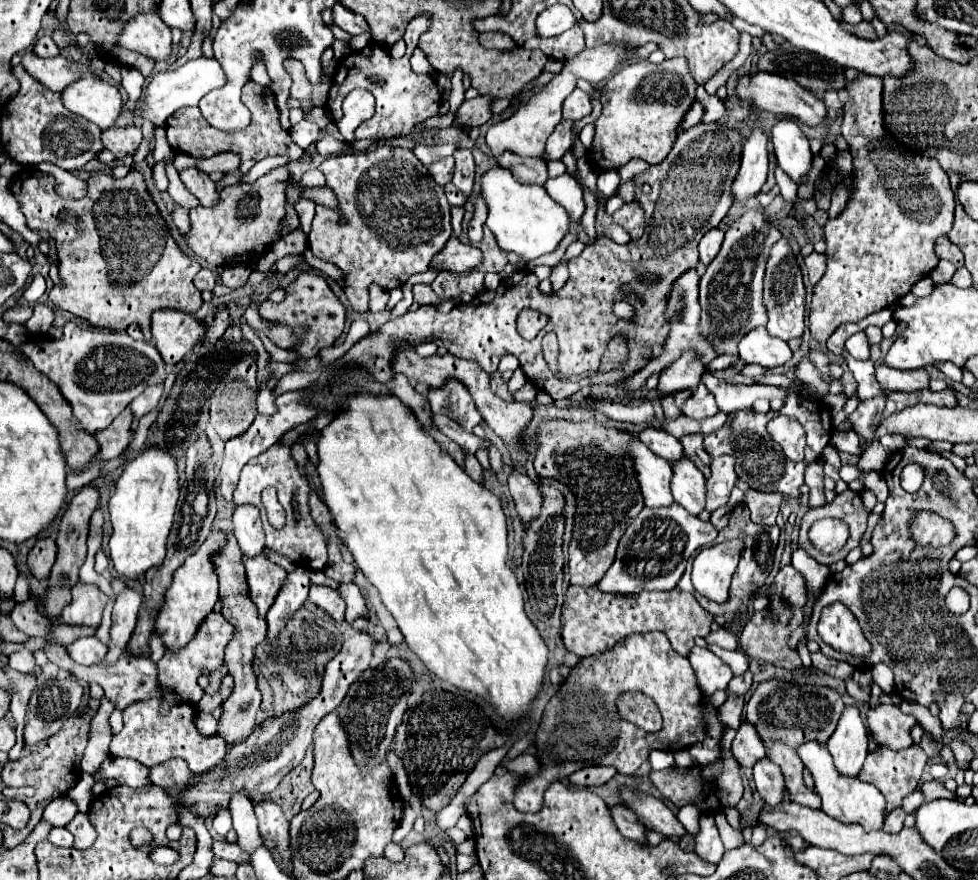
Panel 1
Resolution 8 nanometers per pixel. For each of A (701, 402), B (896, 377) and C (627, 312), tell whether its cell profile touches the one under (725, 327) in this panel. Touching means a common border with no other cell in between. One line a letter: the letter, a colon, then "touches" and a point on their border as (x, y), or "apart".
A: apart
B: apart
C: apart

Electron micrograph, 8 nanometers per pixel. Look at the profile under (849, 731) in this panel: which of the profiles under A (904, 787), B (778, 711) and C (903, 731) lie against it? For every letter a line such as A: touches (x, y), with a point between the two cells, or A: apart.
A: touches (863, 763)
B: touches (836, 726)
C: touches (865, 725)

